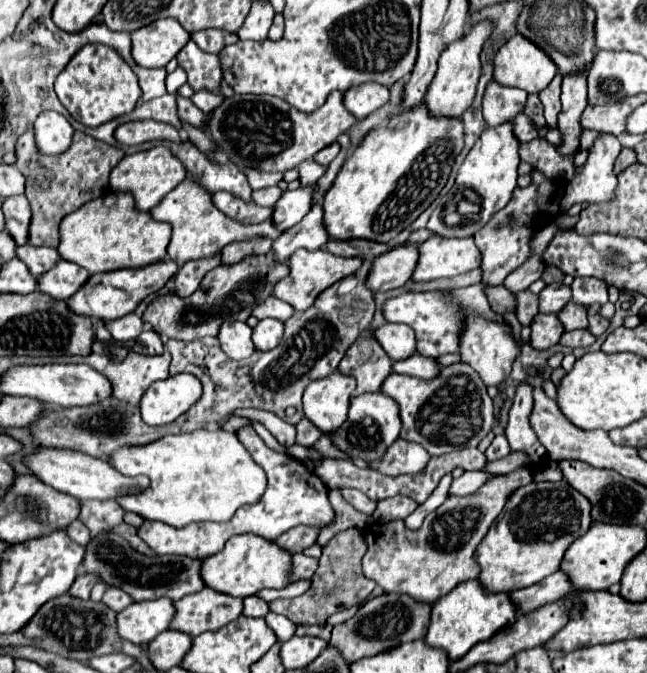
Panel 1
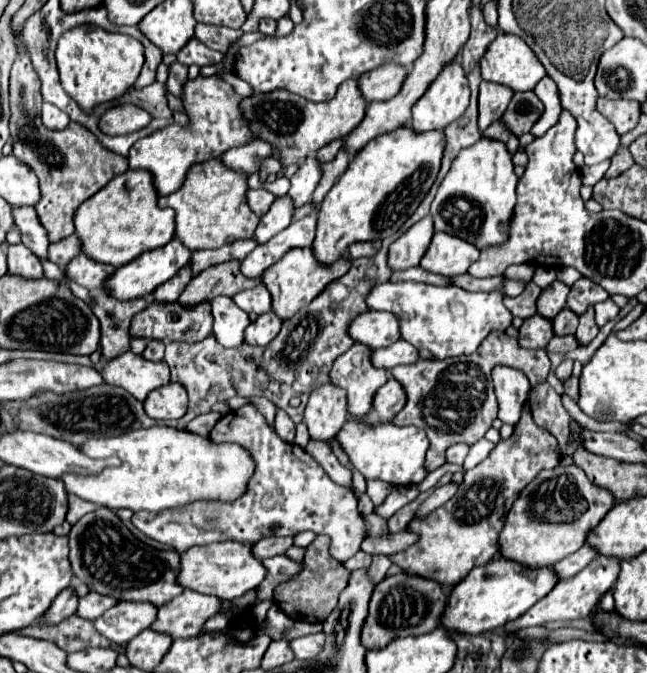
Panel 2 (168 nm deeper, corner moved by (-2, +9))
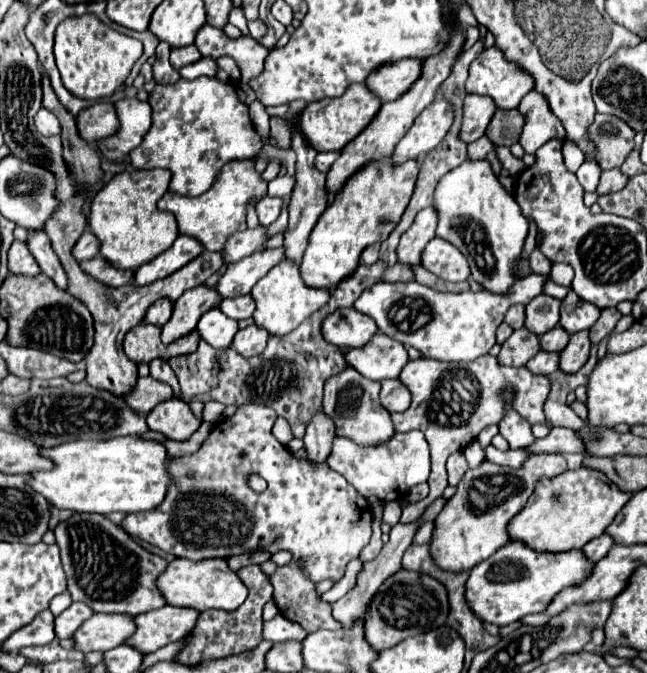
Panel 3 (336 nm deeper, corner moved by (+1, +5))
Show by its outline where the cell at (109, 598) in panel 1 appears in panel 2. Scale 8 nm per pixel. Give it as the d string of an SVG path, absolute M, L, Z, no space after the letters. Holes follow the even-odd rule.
M89 591L85 597L79 599L79 605L77 605L77 615L83 617L83 619L97 619L99 615L103 615L107 609L111 609L117 601L113 597L105 597L105 595L99 595L95 591Z

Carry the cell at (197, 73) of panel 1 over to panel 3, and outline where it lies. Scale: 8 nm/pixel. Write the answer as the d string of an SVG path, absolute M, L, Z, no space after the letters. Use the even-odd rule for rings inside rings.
M196 45L180 47L180 49L172 51L172 55L170 55L170 63L172 63L176 69L182 69L182 67L186 67L186 65L190 65L190 63L200 61L200 59L202 59L202 55L200 55L200 51L196 49Z

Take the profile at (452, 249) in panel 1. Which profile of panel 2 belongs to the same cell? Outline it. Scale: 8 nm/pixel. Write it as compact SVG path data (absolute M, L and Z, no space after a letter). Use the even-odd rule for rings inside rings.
M437 231L433 235L433 241L431 241L427 253L421 259L421 267L431 273L455 277L455 275L467 273L469 265L477 257L479 257L479 251L471 243Z

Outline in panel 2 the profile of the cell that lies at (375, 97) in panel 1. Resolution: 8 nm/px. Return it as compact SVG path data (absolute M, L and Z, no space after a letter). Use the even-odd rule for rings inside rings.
M381 65L379 69L365 73L359 79L359 89L367 101L391 99L399 93L407 77L407 67L403 65Z

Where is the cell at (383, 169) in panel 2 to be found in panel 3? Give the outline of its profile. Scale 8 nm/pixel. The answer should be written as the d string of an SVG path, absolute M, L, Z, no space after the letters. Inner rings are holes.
M390 157L370 161L346 181L340 193L330 199L326 211L320 215L316 227L310 233L310 243L300 263L300 273L308 287L334 289L358 267L358 259L364 247L388 239L392 229L402 219L408 201L412 199L418 171L420 161L408 159L394 165Z

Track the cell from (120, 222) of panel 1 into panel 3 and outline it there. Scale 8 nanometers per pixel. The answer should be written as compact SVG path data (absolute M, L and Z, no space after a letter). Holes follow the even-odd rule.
M126 169L114 175L92 199L88 211L90 231L100 241L100 255L120 269L136 271L140 265L152 261L156 255L166 251L178 237L176 219L168 211L156 207L158 199L168 191L170 173L166 169L136 171Z

